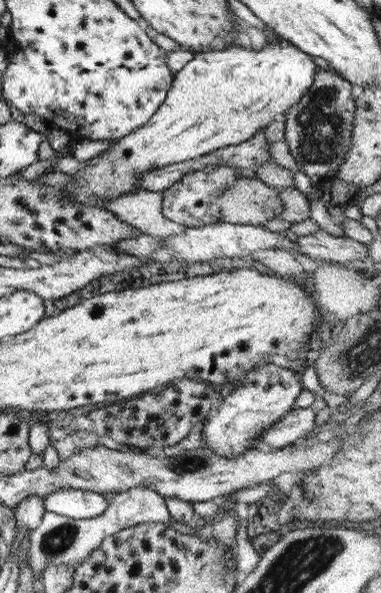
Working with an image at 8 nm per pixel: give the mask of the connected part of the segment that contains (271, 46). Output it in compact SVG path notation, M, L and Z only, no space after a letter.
M278 38L276 41L268 41L266 46L258 51L248 50L244 47L238 45L228 46L226 48L217 48L212 51L194 53L193 58L188 61L180 71L175 73L171 80L171 85L168 87L165 99L162 101L162 104L158 107L158 110L148 119L146 124L139 126L136 130L131 130L130 134L122 138L117 138L112 140L112 145L102 151L96 157L86 160L87 164L83 166L82 170L78 172L73 172L70 176L73 178L70 183L66 183L64 187L58 187L58 192L62 194L62 198L74 202L74 204L82 204L82 206L98 206L100 200L112 200L112 198L118 198L123 194L128 194L128 192L140 192L142 188L138 185L138 179L141 177L142 173L145 173L149 170L154 170L155 168L160 168L169 164L176 164L179 162L184 162L187 160L192 160L198 156L208 154L213 150L218 150L224 146L232 146L234 144L240 144L245 140L248 140L253 134L256 134L258 130L263 130L268 124L274 121L275 114L285 114L285 112L291 107L294 106L302 95L310 88L310 85L314 82L314 75L317 66L314 65L312 58L309 54L298 50L294 45L289 45L284 39Z

